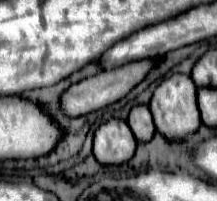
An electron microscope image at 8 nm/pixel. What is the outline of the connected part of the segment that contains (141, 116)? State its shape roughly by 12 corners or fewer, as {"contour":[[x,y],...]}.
{"contour":[[135,105],[127,123],[137,141],[149,141],[155,133],[147,105]]}

